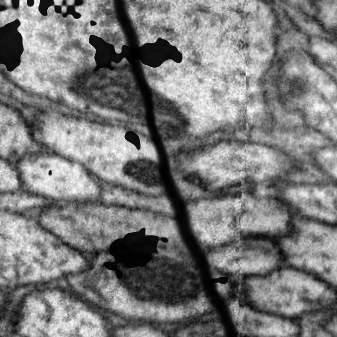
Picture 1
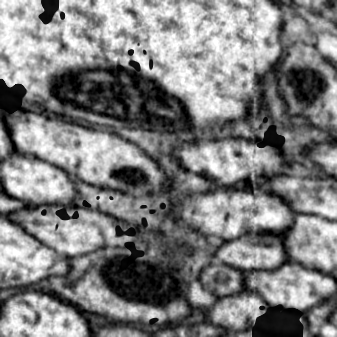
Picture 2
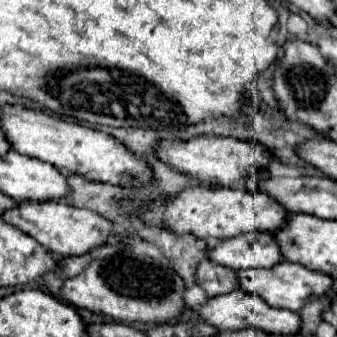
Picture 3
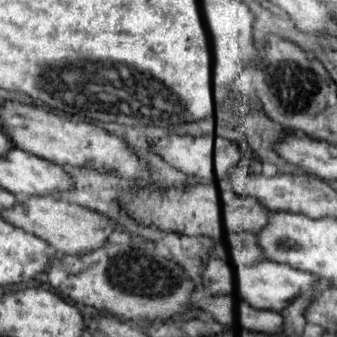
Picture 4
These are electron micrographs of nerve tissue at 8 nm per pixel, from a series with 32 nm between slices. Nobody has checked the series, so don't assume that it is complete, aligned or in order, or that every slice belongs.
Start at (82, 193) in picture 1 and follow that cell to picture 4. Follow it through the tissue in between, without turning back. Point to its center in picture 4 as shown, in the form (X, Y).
(26, 176)

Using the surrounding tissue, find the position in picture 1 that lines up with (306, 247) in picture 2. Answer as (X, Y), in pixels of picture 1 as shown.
(296, 250)

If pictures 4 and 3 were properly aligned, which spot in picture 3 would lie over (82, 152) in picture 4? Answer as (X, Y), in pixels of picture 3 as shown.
(71, 153)

